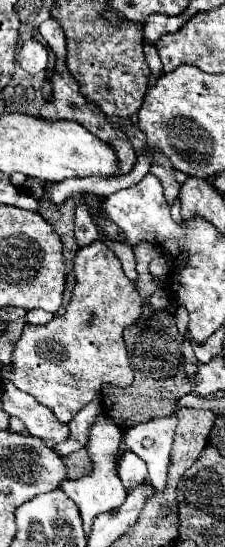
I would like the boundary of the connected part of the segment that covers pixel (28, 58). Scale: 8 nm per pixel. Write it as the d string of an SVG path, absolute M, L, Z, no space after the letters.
M27 40L23 42L17 60L25 72L37 74L37 72L43 72L49 64L49 50L45 44L37 40Z

